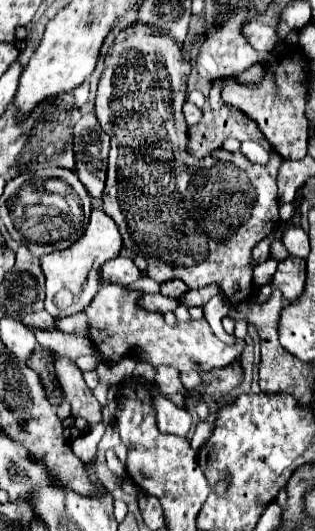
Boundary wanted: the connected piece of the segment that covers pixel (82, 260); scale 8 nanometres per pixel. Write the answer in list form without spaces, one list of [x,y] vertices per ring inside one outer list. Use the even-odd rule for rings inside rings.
[[[94,209],[88,229],[78,241],[74,241],[68,249],[48,253],[40,259],[46,277],[46,311],[52,317],[68,317],[86,311],[102,285],[102,265],[118,257],[120,249],[122,237],[116,229],[116,223],[102,209]]]

